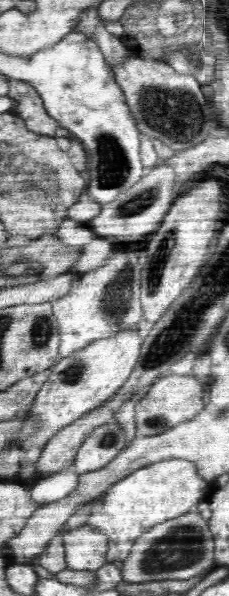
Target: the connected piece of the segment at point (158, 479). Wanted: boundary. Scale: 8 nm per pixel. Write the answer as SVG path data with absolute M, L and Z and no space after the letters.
M181 458L166 459L132 471L90 503L91 515L85 525L107 535L109 551L106 563L123 563L135 541L159 523L187 516L201 500L208 498L209 482L197 473L197 466Z

